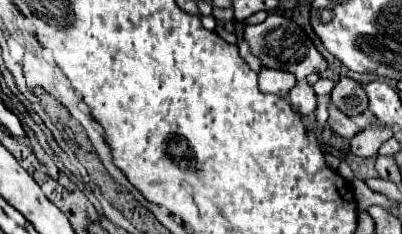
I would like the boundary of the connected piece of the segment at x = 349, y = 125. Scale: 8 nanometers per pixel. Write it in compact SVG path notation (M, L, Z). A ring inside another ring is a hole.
M329 102L329 120L327 120L329 124L331 124L331 128L339 134L339 136L343 136L343 138L347 138L347 140L351 140L357 132L361 132L361 126L359 124L355 124L349 116L345 116L341 110L337 110L331 102Z

